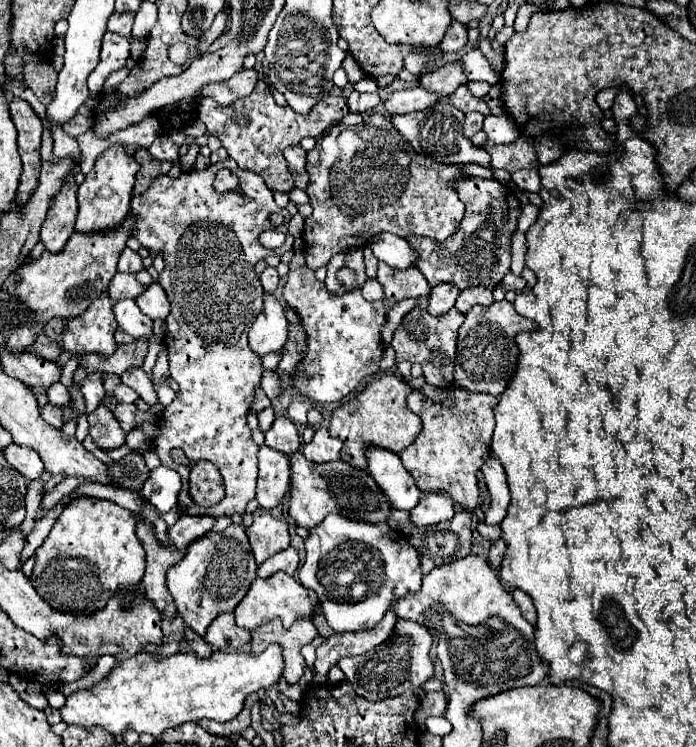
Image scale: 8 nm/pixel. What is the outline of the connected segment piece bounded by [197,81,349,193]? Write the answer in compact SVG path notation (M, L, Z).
M259 81L253 93L247 95L247 99L239 99L239 103L231 107L219 107L213 99L201 99L197 117L205 123L209 135L215 135L223 143L227 155L235 159L239 167L261 175L271 191L289 193L295 185L291 179L291 171L285 163L283 149L289 145L299 145L303 137L319 137L331 123L339 121L347 113L349 111L345 97L325 95L319 105L315 105L315 111L311 111L311 115L297 115L287 105L277 105L267 83Z

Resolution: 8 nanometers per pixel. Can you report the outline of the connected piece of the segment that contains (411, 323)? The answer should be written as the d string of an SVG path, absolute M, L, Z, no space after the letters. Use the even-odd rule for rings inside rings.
M411 309L399 329L393 335L391 347L395 349L397 361L409 361L409 363L417 363L423 369L423 377L425 383L433 385L433 387L447 387L449 383L453 383L453 365L455 365L455 343L457 343L457 329L461 327L465 315L459 313L457 309L447 311L441 317L431 317L425 309Z

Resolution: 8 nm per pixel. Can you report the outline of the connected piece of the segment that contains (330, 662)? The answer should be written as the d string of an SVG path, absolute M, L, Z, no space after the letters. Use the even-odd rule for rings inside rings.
M387 611L385 617L371 631L361 631L355 635L331 635L331 637L327 637L317 649L317 659L315 659L317 675L313 681L317 685L323 685L327 681L329 669L335 667L339 663L339 659L367 653L373 647L377 647L379 643L383 643L383 639L387 639L387 635L391 635L395 621L397 621L397 615L393 611Z

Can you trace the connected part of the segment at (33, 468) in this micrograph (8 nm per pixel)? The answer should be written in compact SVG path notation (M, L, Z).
M9 445L5 447L5 459L25 477L25 479L37 479L43 473L43 461L35 451L21 445Z

